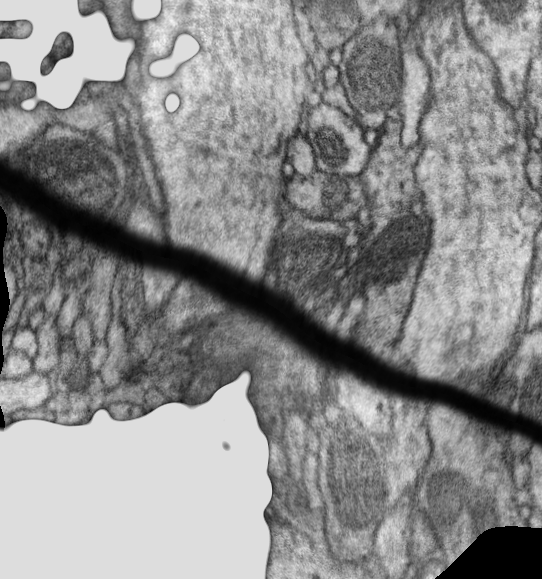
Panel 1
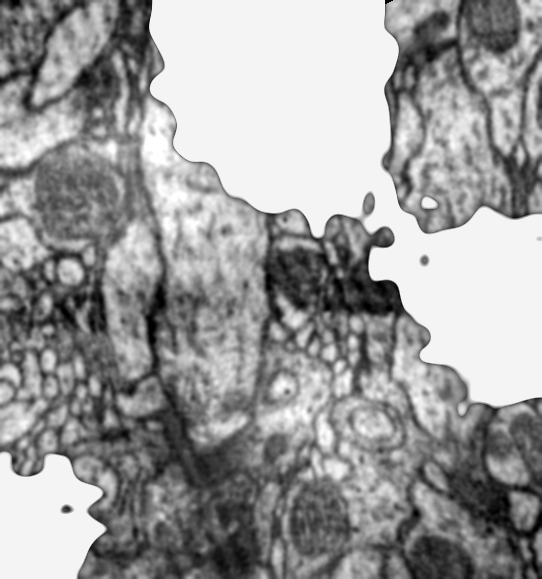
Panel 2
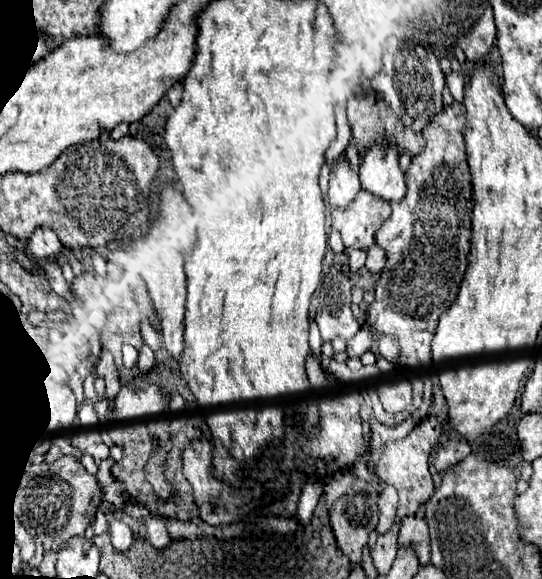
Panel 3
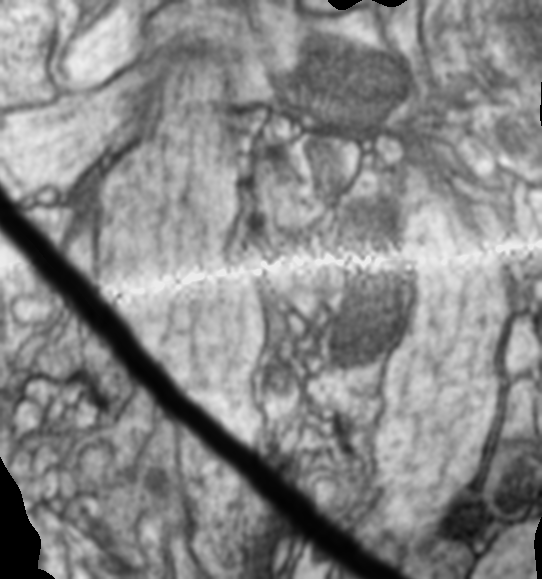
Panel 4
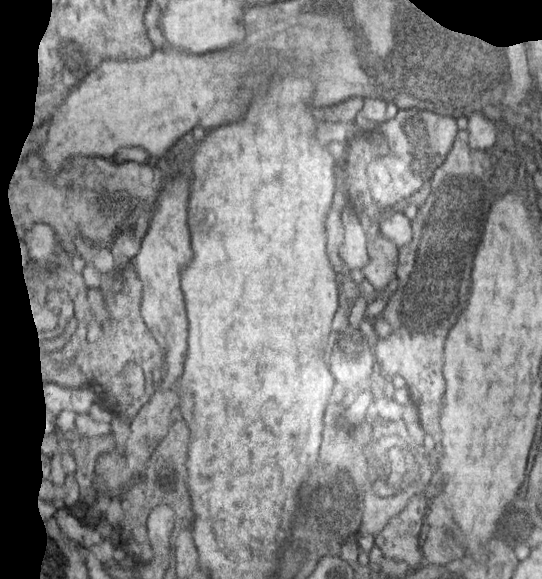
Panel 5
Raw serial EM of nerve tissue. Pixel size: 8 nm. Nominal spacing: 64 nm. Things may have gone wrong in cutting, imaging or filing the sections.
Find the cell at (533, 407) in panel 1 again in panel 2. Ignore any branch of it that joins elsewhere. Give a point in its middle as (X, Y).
(523, 452)

